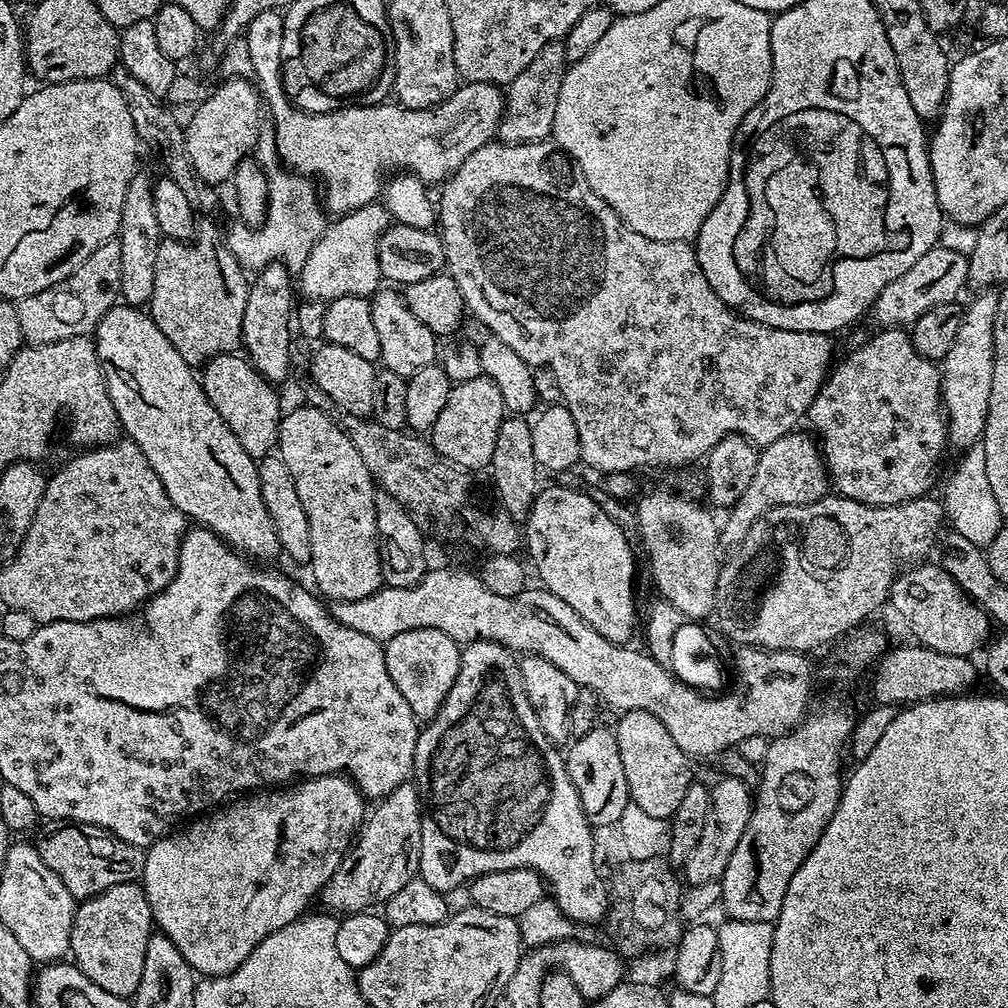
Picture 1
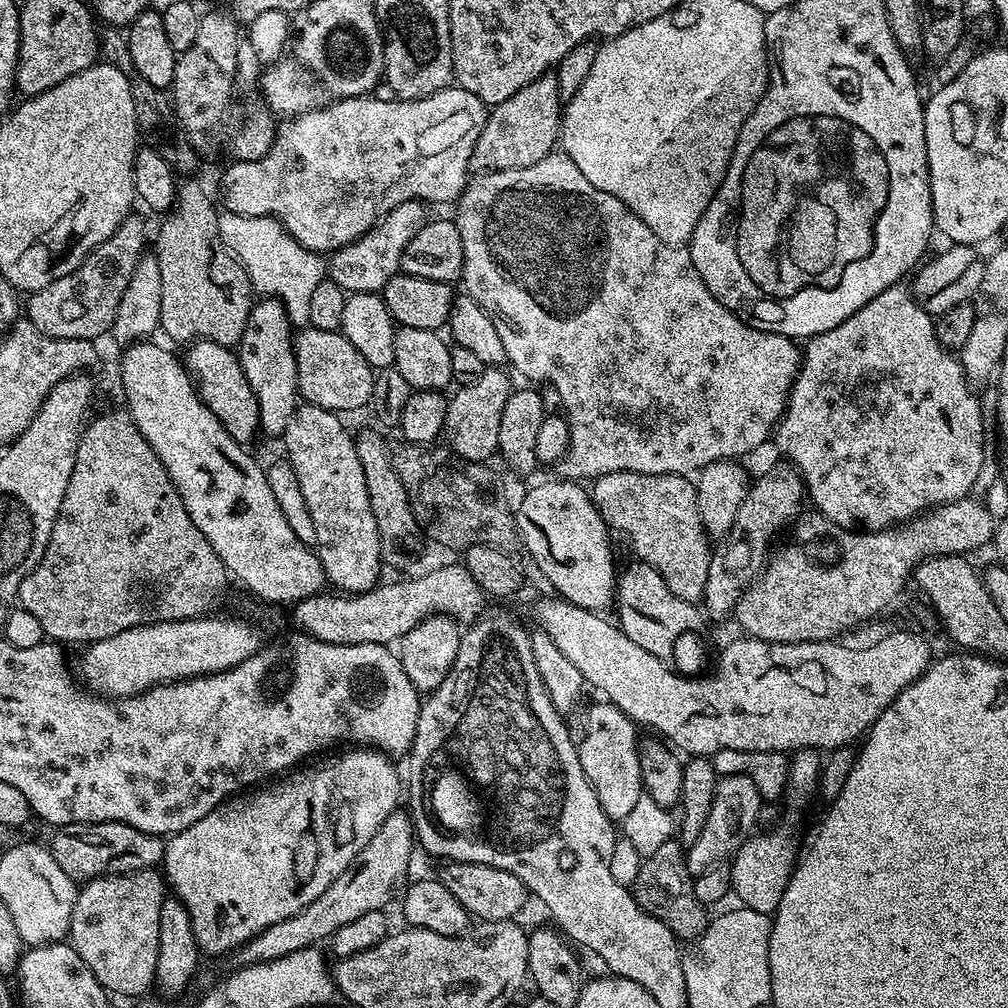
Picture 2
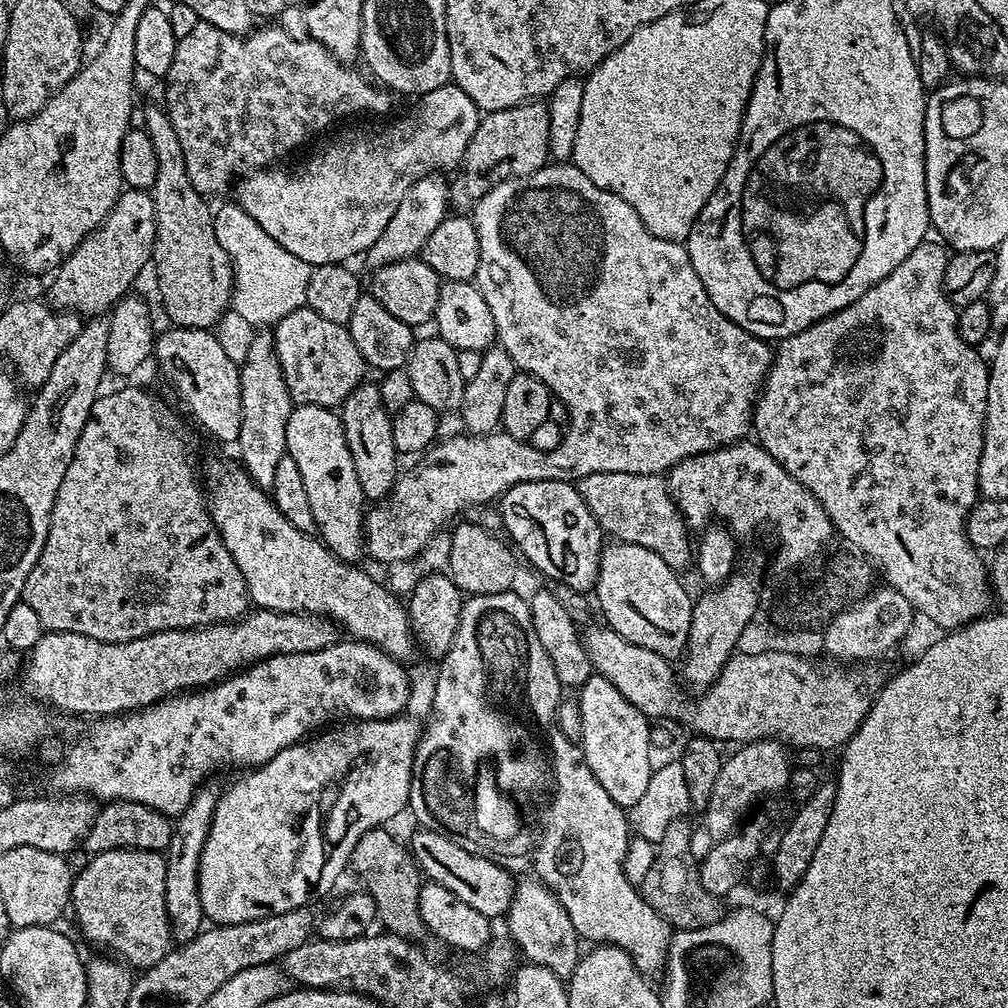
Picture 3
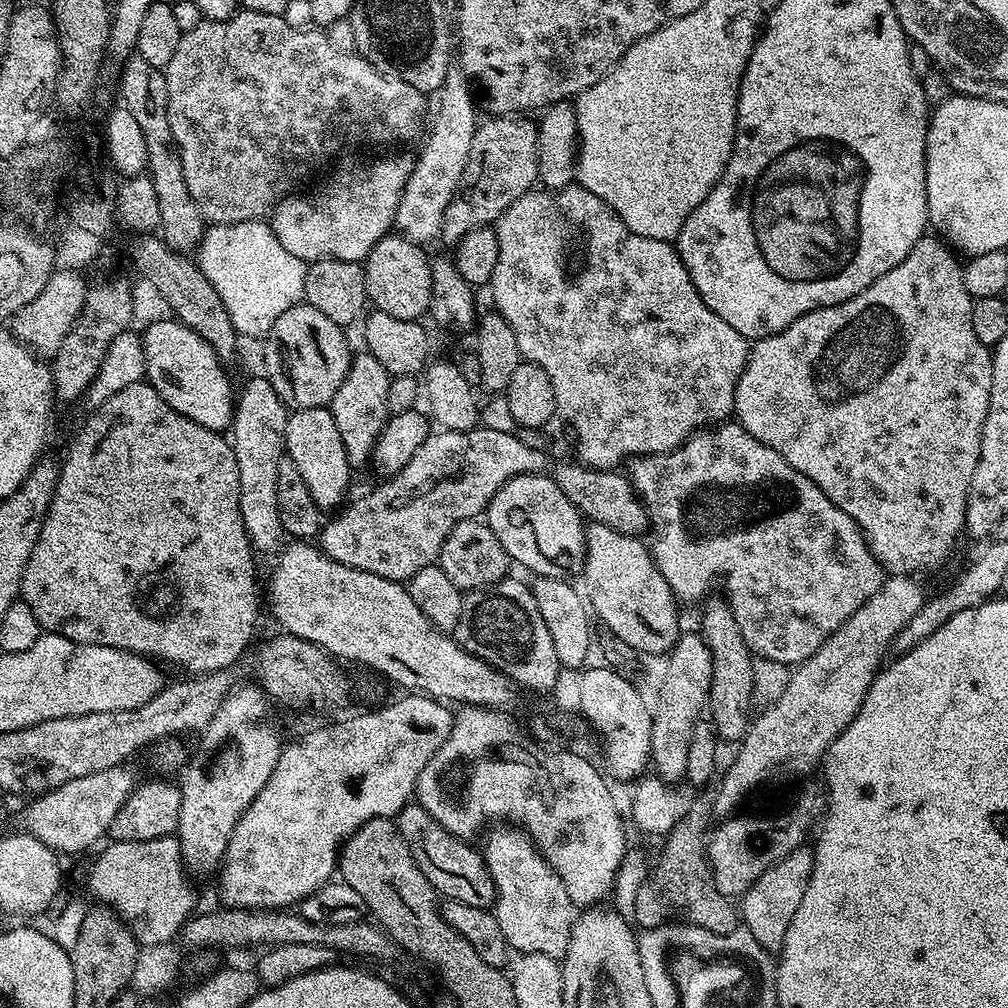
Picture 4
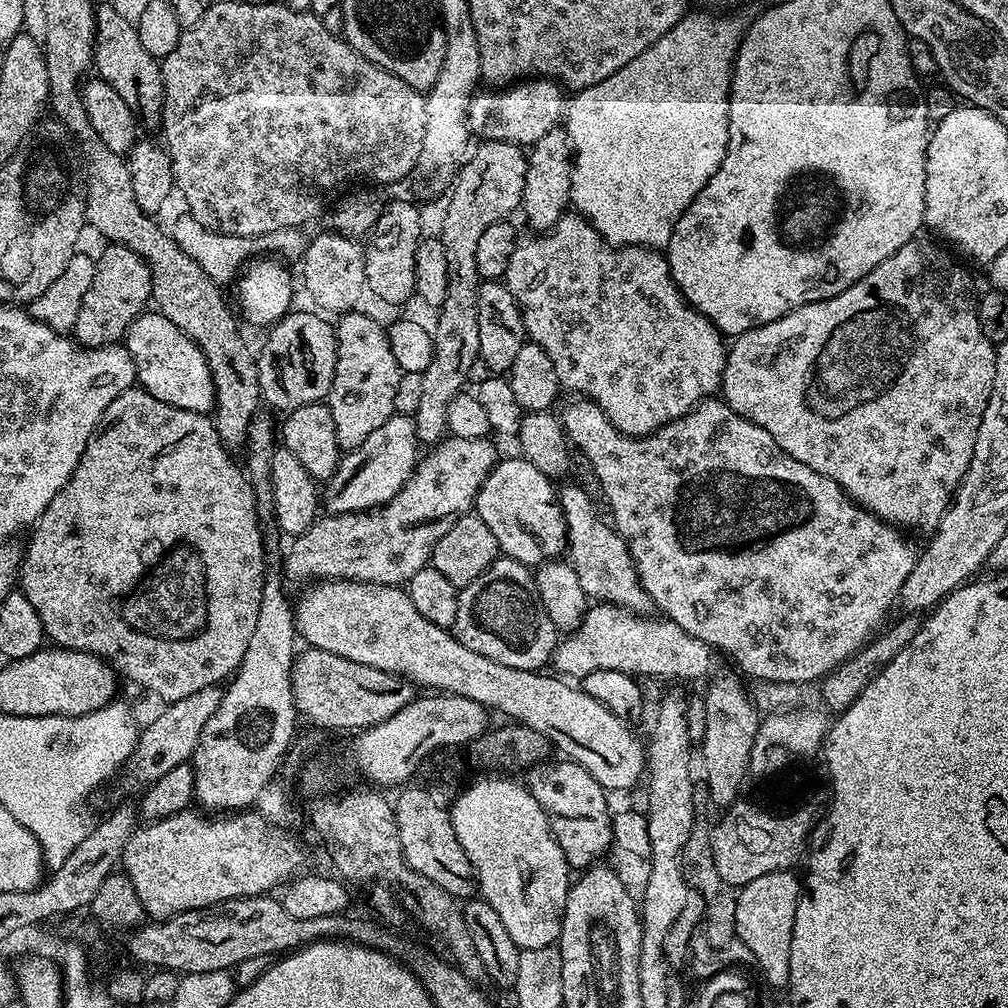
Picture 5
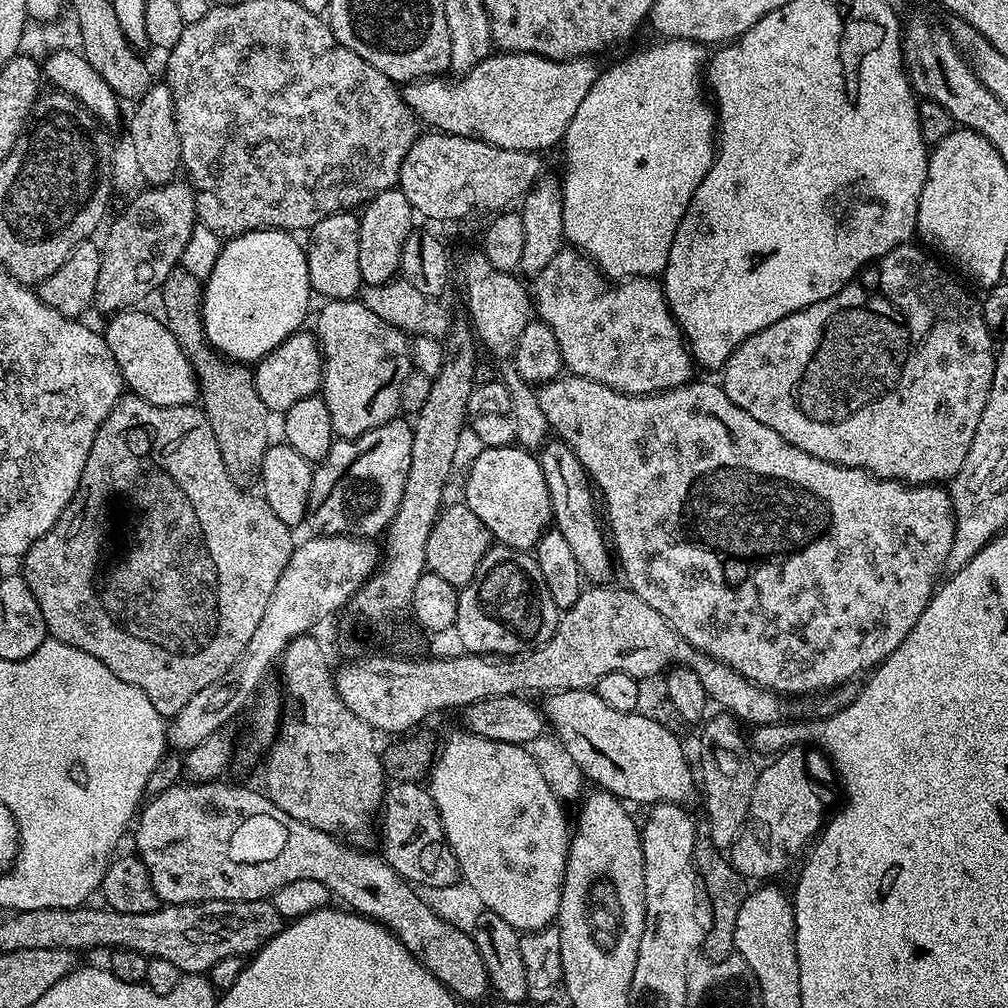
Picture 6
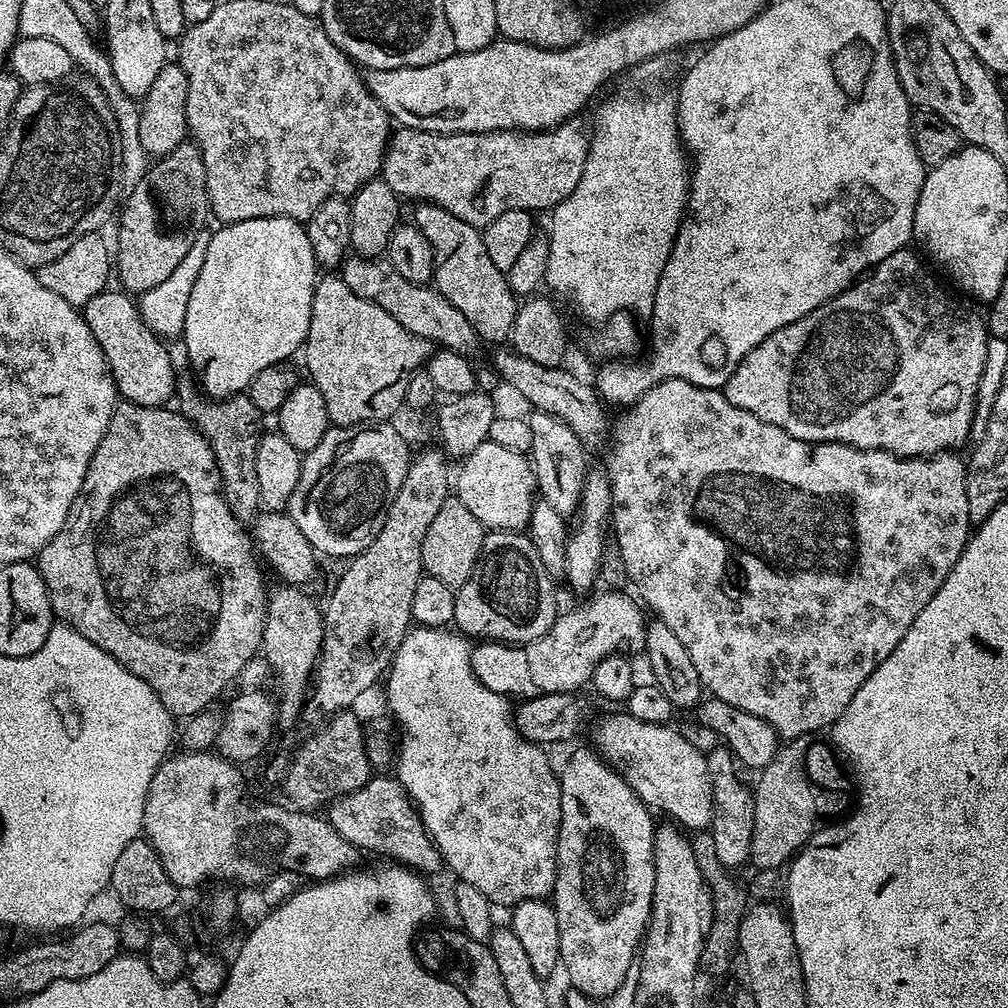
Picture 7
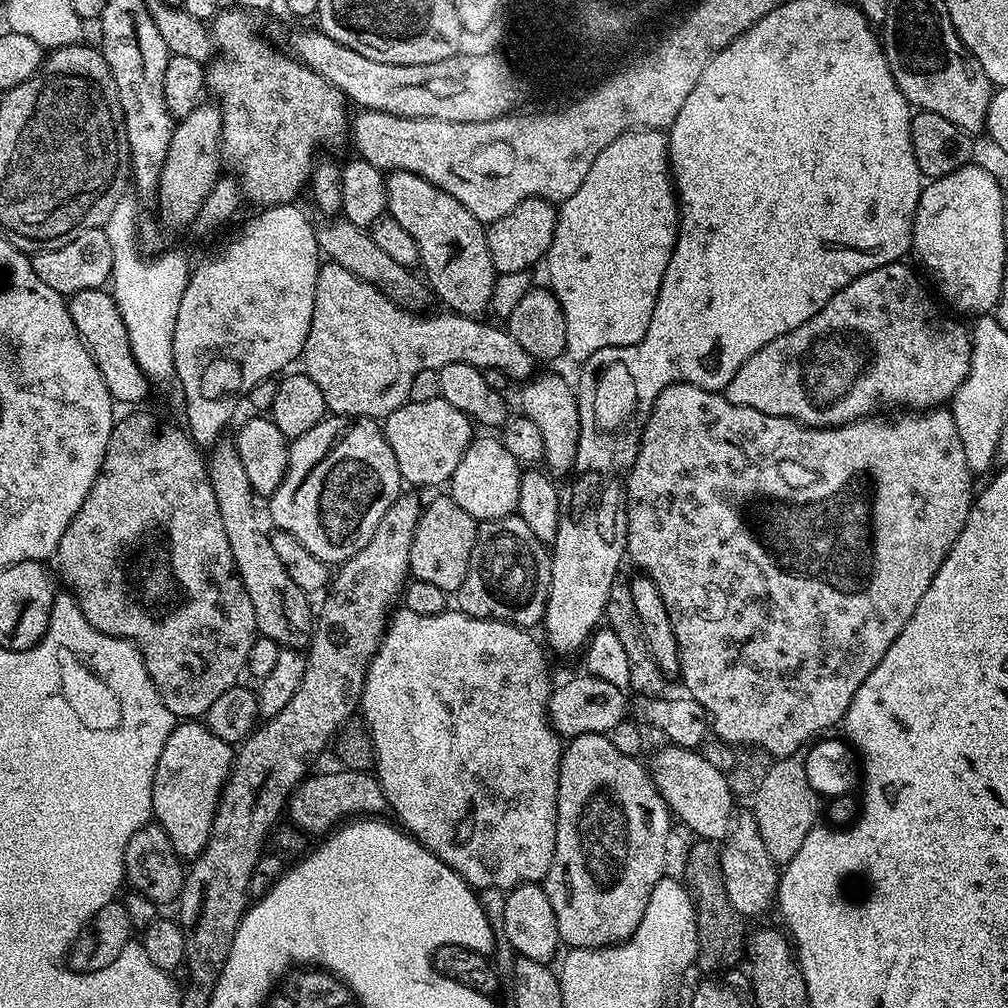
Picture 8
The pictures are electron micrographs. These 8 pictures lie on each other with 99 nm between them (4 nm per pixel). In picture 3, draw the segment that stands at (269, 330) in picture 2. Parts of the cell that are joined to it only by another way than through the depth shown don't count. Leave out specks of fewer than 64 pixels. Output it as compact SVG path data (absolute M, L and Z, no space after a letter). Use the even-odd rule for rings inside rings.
M260 330L248 344L244 352L244 360L240 364L240 385L242 386L242 430L238 434L235 447L240 448L239 463L248 477L265 490L274 486L274 474L278 461L288 450L286 446L286 422L290 422L290 414L294 401L286 386L286 378L282 374L282 366L278 362L276 341L273 333Z

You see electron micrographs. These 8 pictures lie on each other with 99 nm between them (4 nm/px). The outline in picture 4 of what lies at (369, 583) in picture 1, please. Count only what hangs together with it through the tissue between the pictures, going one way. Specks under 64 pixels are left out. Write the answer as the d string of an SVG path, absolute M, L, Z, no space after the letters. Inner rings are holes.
M327 407L295 409L286 422L284 446L320 509L339 509L345 503L344 495L348 492L354 468L346 458L346 446L342 446L342 434L338 434L338 426L334 426L331 411Z

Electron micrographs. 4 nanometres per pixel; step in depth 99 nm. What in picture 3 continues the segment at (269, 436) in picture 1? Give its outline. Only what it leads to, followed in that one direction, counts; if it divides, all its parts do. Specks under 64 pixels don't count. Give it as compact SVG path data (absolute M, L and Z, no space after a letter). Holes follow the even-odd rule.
M175 326L169 327L169 332L164 332L155 337L154 340L154 360L160 363L160 372L165 376L166 379L172 383L172 388L174 391L180 395L180 400L182 403L188 407L188 412L213 436L216 440L221 440L224 444L229 444L229 446L235 445L238 434L242 430L242 386L240 385L240 364L237 361L232 361L232 356L230 353L224 349L224 344L215 336L215 331L209 330L207 328L177 328Z

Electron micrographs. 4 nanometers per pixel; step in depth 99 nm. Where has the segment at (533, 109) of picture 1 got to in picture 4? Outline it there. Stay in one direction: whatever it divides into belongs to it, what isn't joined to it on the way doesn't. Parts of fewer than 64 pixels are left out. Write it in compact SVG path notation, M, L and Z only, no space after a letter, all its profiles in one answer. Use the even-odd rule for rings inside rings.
M520 114L493 115L485 124L484 121L477 123L476 133L470 142L470 154L466 158L466 170L442 218L439 235L441 241L445 240L449 246L459 244L463 236L470 234L470 230L489 227L514 201L522 198L522 194L533 191L538 180L538 130L533 121L524 119L528 118Z

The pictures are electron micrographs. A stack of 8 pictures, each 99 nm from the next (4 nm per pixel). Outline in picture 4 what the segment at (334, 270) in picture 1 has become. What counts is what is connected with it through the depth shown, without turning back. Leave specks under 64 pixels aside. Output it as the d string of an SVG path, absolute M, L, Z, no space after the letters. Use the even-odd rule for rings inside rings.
M459 70L449 71L444 87L438 93L440 109L436 112L432 133L429 134L420 157L415 157L412 173L400 195L395 231L421 246L427 245L427 240L435 241L439 237L446 206L450 206L450 198L456 193L458 182L466 170L470 142L474 138L478 123L471 95L473 96L473 93L464 73Z

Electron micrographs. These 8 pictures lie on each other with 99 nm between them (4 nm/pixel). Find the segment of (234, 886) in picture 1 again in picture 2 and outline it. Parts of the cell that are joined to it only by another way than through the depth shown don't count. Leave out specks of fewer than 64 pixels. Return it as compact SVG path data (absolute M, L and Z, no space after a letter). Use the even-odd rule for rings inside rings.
M352 746L347 750L349 752L340 752L337 756L325 755L320 758L325 758L325 760L317 759L312 762L317 762L317 764L309 763L307 766L297 767L295 770L289 771L283 778L277 779L267 786L260 786L255 790L233 795L214 810L210 810L210 814L206 814L206 818L198 818L198 822L194 822L194 826L167 837L164 845L162 875L167 887L171 891L172 888L176 891L173 892L175 899L182 901L186 906L186 910L190 914L190 926L194 930L196 945L200 947L201 953L208 955L209 952L212 956L218 955L219 952L231 953L250 938L257 936L262 930L266 930L266 926L274 926L274 922L282 922L286 918L298 914L298 910L310 906L310 902L314 902L314 898L318 898L318 894L322 894L322 890L326 890L326 886L330 886L330 882L334 882L334 878L338 878L338 874L342 874L342 870L346 870L346 866L350 866L350 862L363 850L366 842L370 842L370 838L374 838L378 826L386 820L389 814L397 811L399 804L396 803L399 800L401 803L402 800L402 776L401 773L400 776L396 773L396 768L392 765L395 763L385 753L375 748Z

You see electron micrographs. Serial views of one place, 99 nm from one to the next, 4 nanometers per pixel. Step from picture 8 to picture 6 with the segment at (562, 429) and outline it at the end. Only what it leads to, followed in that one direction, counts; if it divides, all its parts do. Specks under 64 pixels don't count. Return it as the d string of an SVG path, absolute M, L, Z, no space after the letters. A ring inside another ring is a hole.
M552 438L539 449L538 459L542 466L542 478L546 478L546 490L550 490L550 506L555 531L560 532L562 538L566 538L574 559L578 561L581 573L587 579L589 576L592 579L589 581L593 585L600 586L611 581L608 579L612 576L612 568L614 572L614 556L610 551L601 517L600 520L596 517L598 500L594 495L594 485L588 479L588 472L582 466L578 454L574 454L574 450L570 450L570 446L566 446L563 440Z

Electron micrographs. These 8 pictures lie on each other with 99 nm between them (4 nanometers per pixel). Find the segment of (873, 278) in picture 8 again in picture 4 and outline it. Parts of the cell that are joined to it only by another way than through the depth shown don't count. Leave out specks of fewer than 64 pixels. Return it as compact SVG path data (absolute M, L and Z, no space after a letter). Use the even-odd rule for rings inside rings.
M931 235L921 236L914 250L910 250L910 254L906 254L906 258L902 258L894 270L886 270L882 278L870 282L870 286L866 286L866 290L854 298L834 306L815 308L790 322L790 326L778 334L770 334L755 341L749 347L748 361L738 378L732 407L735 419L751 436L782 454L782 458L786 458L794 470L806 474L806 478L810 478L810 482L814 482L814 486L818 486L818 490L822 490L822 494L826 494L834 506L846 510L846 514L856 520L874 558L884 567L885 573L893 576L916 574L919 568L936 568L946 563L956 544L956 535L965 531L964 515L970 478L974 478L974 466L978 466L982 430L992 389L993 349L978 342L978 334L974 334L974 298L964 285L961 261L956 261L957 253L943 239Z

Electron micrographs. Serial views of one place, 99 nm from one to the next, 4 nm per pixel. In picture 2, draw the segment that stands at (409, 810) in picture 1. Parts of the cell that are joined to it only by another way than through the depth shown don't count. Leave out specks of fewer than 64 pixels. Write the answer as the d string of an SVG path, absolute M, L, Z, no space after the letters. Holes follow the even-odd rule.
M397 810L389 814L378 826L374 838L370 838L370 842L366 842L363 850L350 862L350 866L346 866L346 870L342 870L342 874L338 874L338 878L334 878L334 882L330 882L330 886L326 886L326 890L322 890L322 894L318 894L318 898L314 898L310 906L298 910L298 914L282 922L274 922L274 926L266 926L266 930L235 949L230 956L233 965L261 964L288 952L319 945L319 940L327 941L338 929L346 926L346 922L354 922L354 918L359 915L387 909L392 891L405 883L404 875L408 872L412 844L414 848L412 817L407 811L403 811Z

